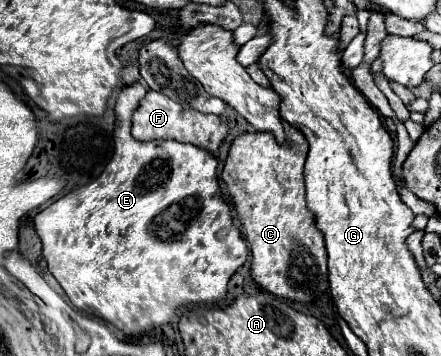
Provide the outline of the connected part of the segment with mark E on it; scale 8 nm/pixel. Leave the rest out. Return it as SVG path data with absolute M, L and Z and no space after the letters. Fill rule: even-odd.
M130 84L124 86L118 94L116 100L116 124L114 124L114 154L108 162L108 166L102 170L102 174L92 180L90 184L62 196L60 200L56 200L54 204L50 204L46 210L42 210L40 214L36 214L34 218L34 226L38 236L42 238L42 254L48 262L48 270L52 272L52 276L58 280L58 284L62 286L62 290L66 292L68 300L82 312L94 314L104 318L106 322L114 324L120 332L124 332L126 336L138 336L140 332L152 330L154 326L162 326L170 322L170 316L184 304L198 304L198 302L208 302L208 304L216 304L220 300L224 300L226 296L226 284L230 280L230 276L246 262L246 242L242 240L238 228L232 222L232 214L230 214L230 206L222 200L222 192L220 192L220 184L216 178L216 166L218 160L206 152L204 148L198 148L194 144L182 144L182 142L174 142L174 140L154 140L154 142L140 142L130 134L130 118L134 114L134 110L138 108L140 100L144 98L148 90L142 84Z

